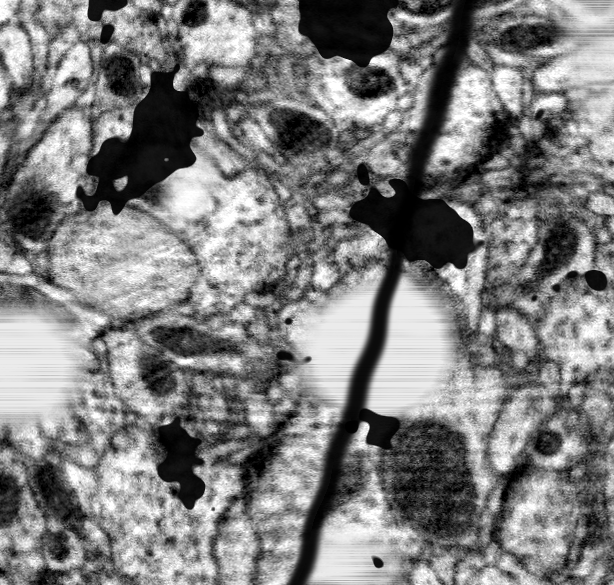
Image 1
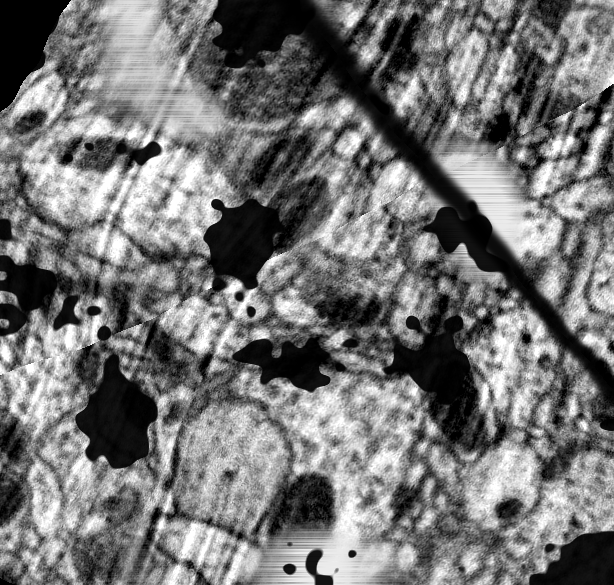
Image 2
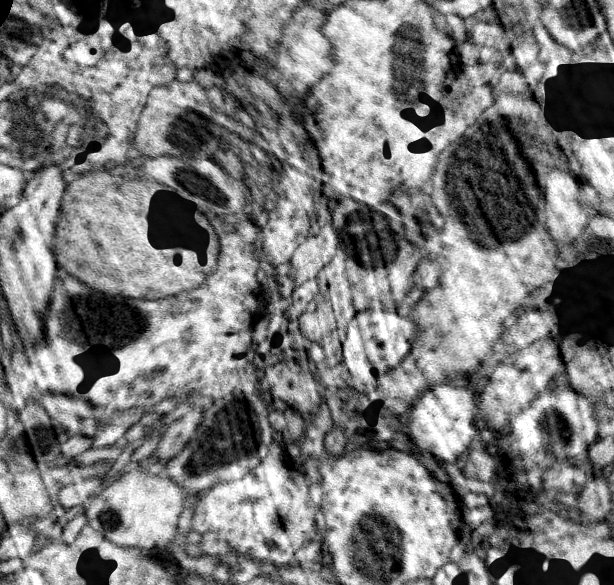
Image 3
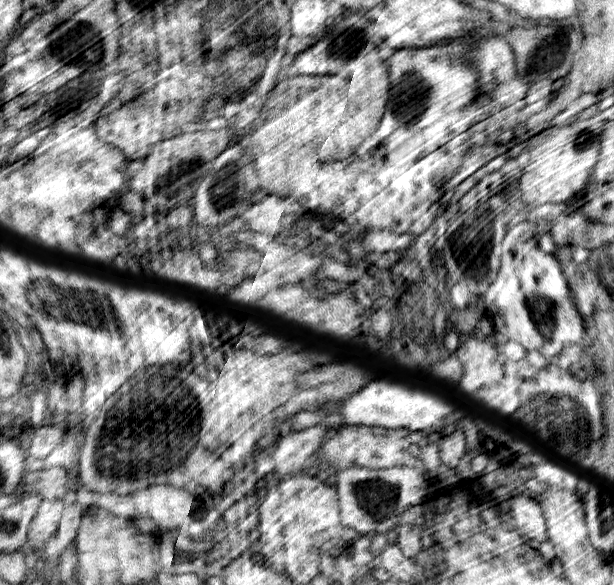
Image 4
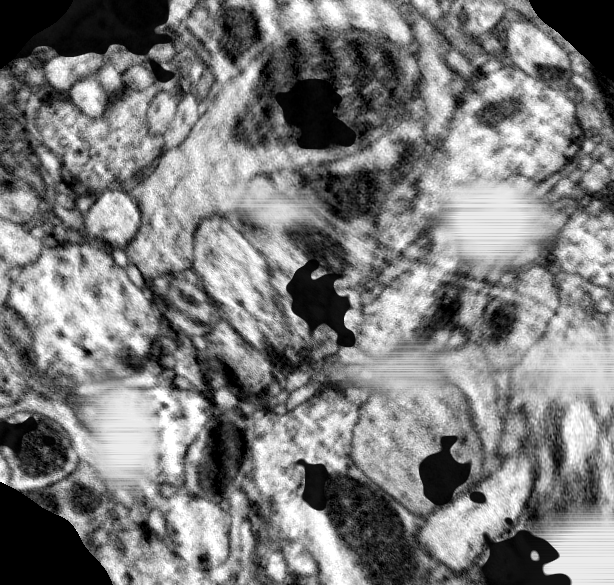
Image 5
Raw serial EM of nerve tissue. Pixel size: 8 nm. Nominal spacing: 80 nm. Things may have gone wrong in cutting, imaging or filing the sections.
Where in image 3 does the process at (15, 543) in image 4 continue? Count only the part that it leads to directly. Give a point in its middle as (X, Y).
(608, 55)

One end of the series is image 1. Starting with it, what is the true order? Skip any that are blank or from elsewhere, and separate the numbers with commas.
1, 4, 3, 2, 5

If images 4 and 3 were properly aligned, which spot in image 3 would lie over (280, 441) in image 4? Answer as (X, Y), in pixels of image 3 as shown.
(529, 314)

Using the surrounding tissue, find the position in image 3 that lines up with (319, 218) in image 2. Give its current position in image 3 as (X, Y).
(362, 259)

